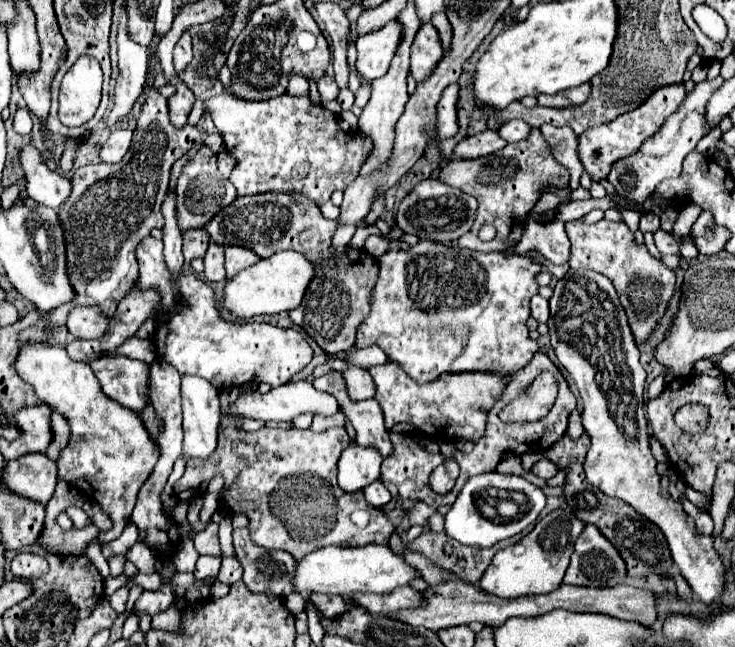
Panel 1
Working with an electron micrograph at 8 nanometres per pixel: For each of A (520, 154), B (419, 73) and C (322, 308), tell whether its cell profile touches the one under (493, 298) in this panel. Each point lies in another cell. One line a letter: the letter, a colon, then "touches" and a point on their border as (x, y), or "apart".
A: touches (478, 250)
B: apart
C: touches (371, 301)

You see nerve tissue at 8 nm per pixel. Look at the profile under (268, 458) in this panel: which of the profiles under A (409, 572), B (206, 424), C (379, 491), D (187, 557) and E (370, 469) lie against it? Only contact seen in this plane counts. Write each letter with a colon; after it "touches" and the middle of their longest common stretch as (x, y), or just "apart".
A: touches (343, 546)
B: touches (213, 453)
C: touches (367, 501)
D: apart
E: touches (337, 475)

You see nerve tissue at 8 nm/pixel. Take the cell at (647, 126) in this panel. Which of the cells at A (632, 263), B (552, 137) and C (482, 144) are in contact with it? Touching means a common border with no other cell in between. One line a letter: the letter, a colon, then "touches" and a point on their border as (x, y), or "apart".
A: apart
B: touches (577, 151)
C: apart

